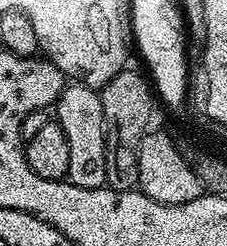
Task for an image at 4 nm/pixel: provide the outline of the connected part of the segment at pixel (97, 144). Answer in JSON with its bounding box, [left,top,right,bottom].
[55,84,107,189]

